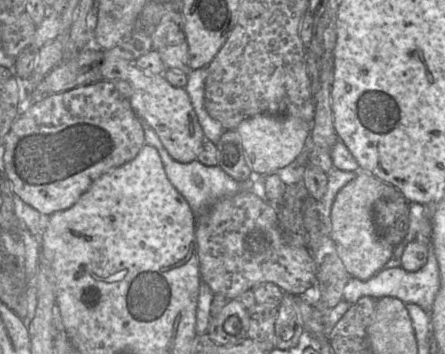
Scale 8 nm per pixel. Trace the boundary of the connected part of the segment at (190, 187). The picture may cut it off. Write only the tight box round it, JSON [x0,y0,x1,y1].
[157,149,264,219]

